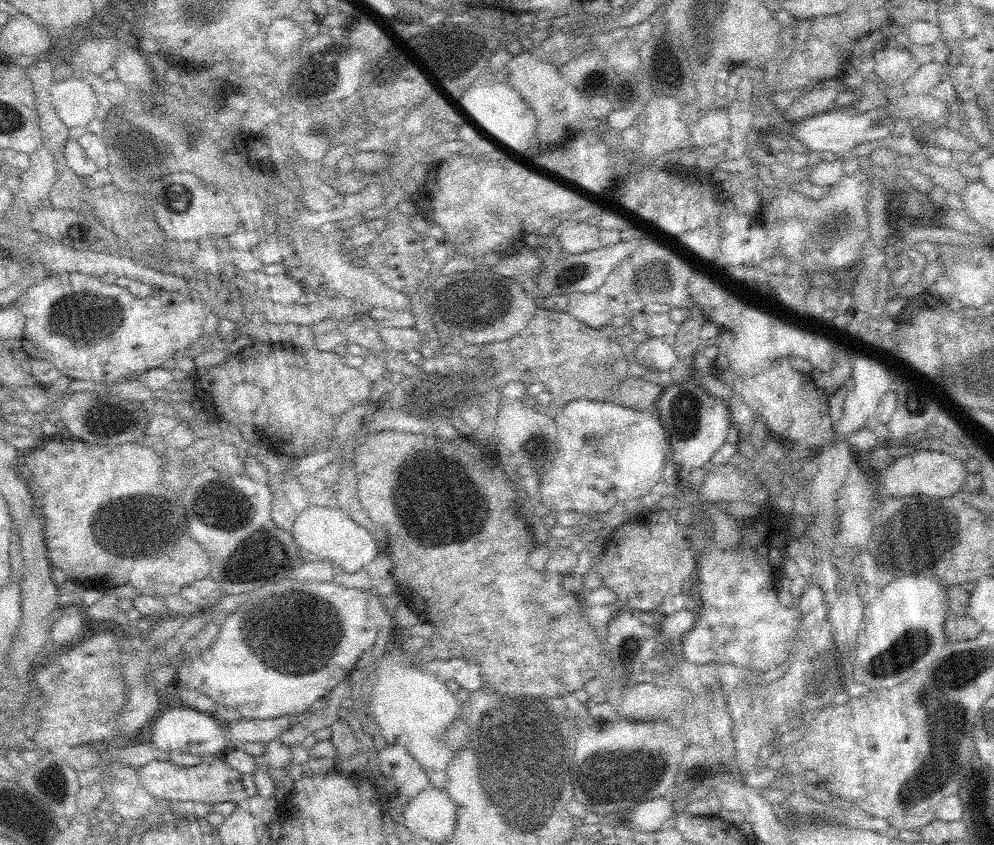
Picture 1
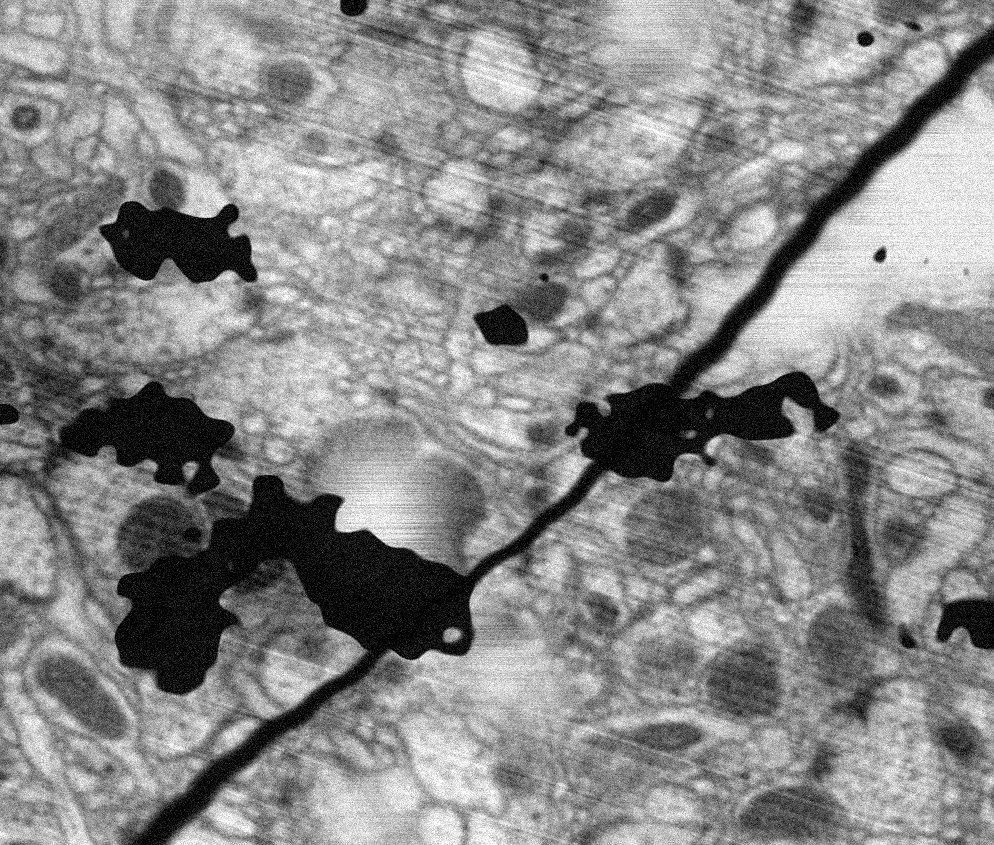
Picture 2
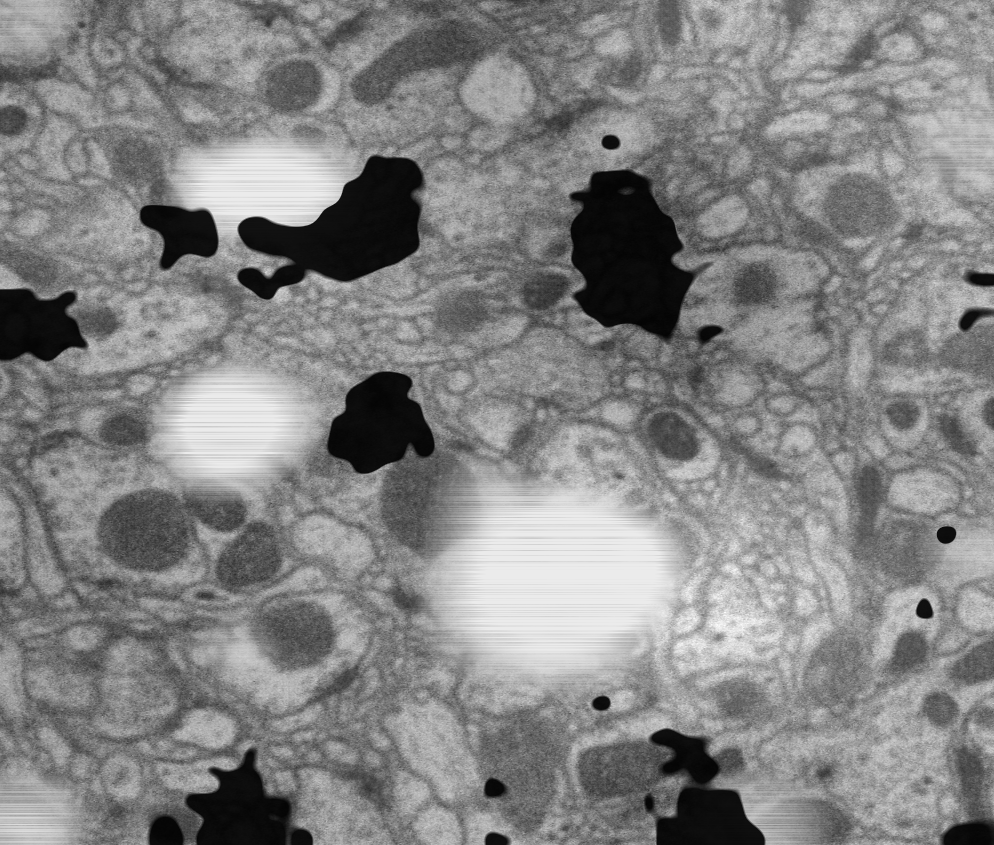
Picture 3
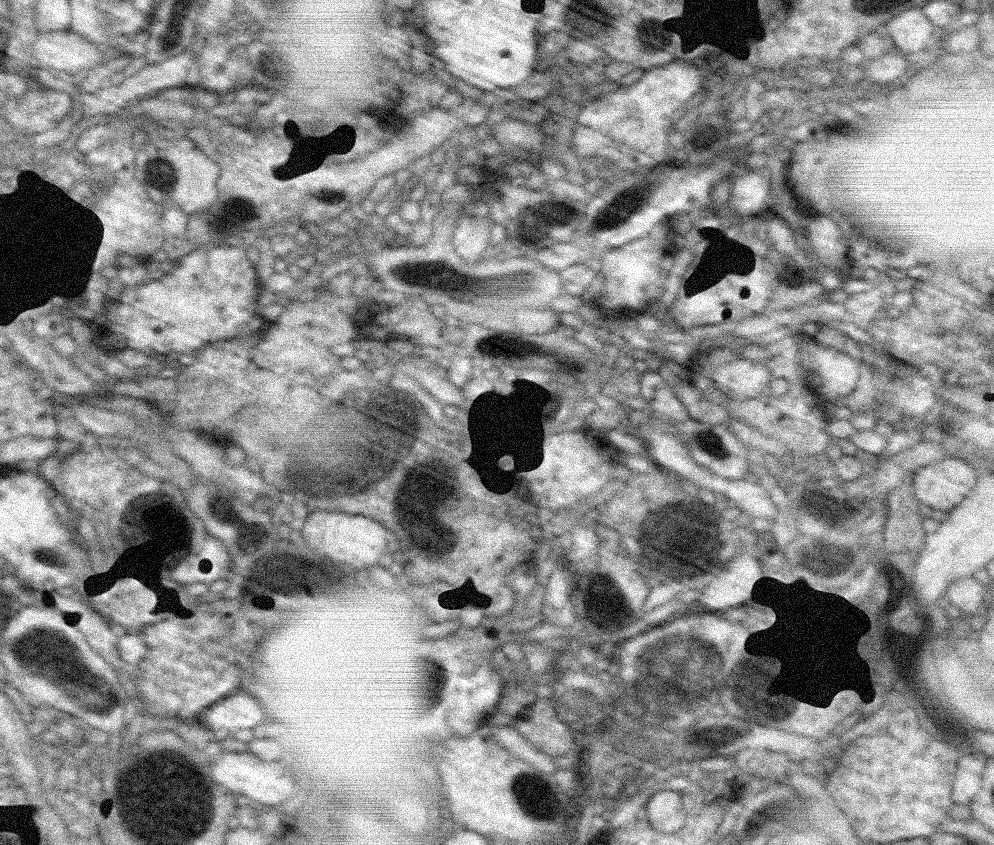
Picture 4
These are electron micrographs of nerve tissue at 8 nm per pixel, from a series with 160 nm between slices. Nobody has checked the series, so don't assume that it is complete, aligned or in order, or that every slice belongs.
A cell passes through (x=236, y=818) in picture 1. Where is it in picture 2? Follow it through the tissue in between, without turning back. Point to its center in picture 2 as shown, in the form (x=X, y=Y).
(x=229, y=820)

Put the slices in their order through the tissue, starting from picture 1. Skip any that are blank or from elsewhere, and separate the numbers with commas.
1, 3, 2, 4

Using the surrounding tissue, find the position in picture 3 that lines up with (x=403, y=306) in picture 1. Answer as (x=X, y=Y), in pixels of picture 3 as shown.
(x=393, y=320)

